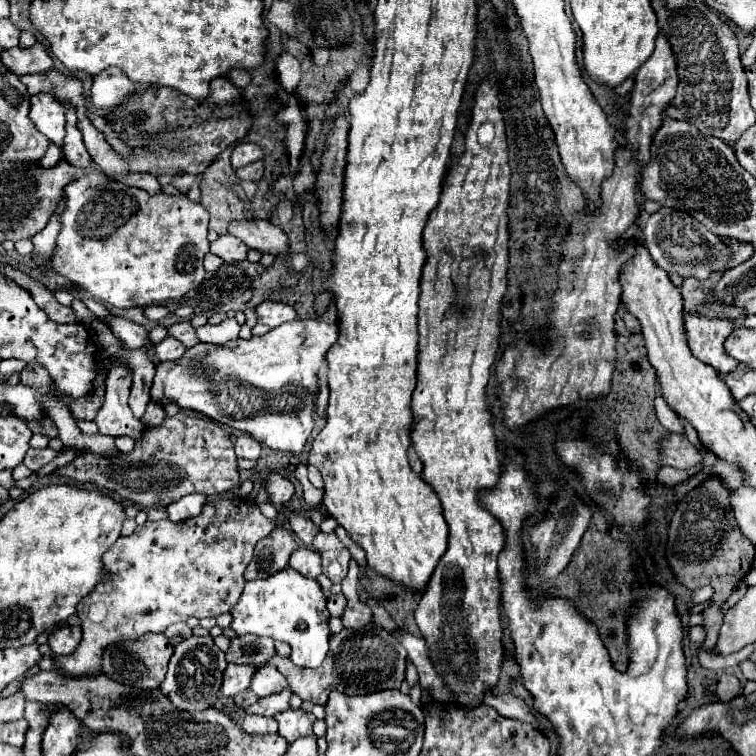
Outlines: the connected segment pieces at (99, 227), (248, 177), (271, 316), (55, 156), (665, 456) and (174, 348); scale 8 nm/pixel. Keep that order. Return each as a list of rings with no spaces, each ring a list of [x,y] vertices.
[[[92,173],[92,175],[84,175],[76,181],[72,181],[70,185],[66,185],[64,189],[64,197],[66,197],[66,207],[64,211],[60,213],[60,233],[58,233],[58,241],[56,241],[56,247],[54,247],[54,253],[52,253],[52,269],[66,277],[72,285],[88,291],[96,301],[104,303],[106,307],[148,307],[152,303],[162,303],[166,299],[180,299],[184,297],[190,289],[198,287],[204,279],[204,267],[202,267],[202,259],[204,255],[208,253],[208,247],[210,247],[210,241],[208,241],[208,213],[202,205],[198,203],[192,203],[186,195],[168,195],[168,193],[156,193],[156,195],[148,195],[146,191],[142,189],[136,189],[136,187],[128,187],[120,181],[114,181],[114,179],[108,179],[104,173]]]
[[[256,161],[256,163],[250,163],[246,167],[236,169],[236,175],[240,181],[258,181],[262,177],[262,171],[264,171],[264,163]]]
[[[264,301],[256,307],[258,323],[264,323],[268,327],[278,327],[290,319],[296,319],[296,309],[286,305],[286,303],[276,303],[276,301]]]
[[[50,142],[43,159],[39,162],[41,167],[53,167],[61,158],[61,149]]]
[[[672,433],[662,441],[660,461],[662,465],[670,465],[676,469],[686,469],[696,465],[702,459],[698,449],[684,437],[684,433]]]
[[[166,337],[162,343],[158,343],[154,347],[154,351],[156,351],[156,355],[158,355],[160,361],[176,361],[176,359],[180,359],[184,355],[186,347],[178,339]]]

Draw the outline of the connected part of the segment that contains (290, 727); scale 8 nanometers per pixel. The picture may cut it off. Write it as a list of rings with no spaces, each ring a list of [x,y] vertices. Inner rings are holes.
[[[288,709],[288,711],[282,711],[278,715],[274,715],[276,721],[278,721],[278,733],[290,743],[290,741],[296,741],[300,737],[306,737],[306,735],[312,735],[312,723],[316,721],[316,717],[312,713],[304,713],[302,709]]]

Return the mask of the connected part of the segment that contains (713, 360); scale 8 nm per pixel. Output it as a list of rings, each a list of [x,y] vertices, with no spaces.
[[[686,315],[684,319],[688,345],[694,357],[712,365],[718,373],[732,373],[738,367],[738,361],[734,361],[724,351],[724,339],[732,333],[734,323],[726,319],[708,319],[700,315]]]

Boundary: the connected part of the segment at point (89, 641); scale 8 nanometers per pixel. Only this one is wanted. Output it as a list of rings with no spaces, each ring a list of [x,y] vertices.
[[[232,497],[232,499],[218,499],[214,503],[206,503],[202,507],[202,513],[196,515],[196,517],[190,517],[190,519],[184,519],[184,521],[170,521],[170,519],[164,519],[164,521],[146,521],[144,525],[136,527],[136,531],[128,537],[118,537],[118,541],[102,555],[102,563],[104,563],[104,569],[110,573],[110,579],[104,579],[100,581],[80,603],[78,603],[78,617],[80,617],[80,625],[84,629],[84,635],[82,635],[82,641],[80,645],[76,647],[74,653],[66,655],[66,657],[58,657],[58,655],[52,655],[54,661],[58,661],[58,669],[62,669],[62,673],[66,673],[68,677],[74,677],[74,679],[86,679],[86,673],[90,673],[90,677],[98,677],[102,675],[102,653],[106,649],[106,645],[114,645],[118,641],[128,641],[128,639],[138,639],[142,635],[146,635],[148,631],[150,633],[164,633],[166,627],[174,625],[174,623],[180,623],[180,621],[188,621],[190,617],[196,617],[196,619],[204,619],[204,617],[218,617],[218,615],[224,615],[224,613],[232,613],[234,605],[238,605],[238,597],[244,589],[244,571],[252,559],[252,551],[254,551],[254,545],[270,535],[270,531],[276,527],[274,521],[266,519],[260,509],[254,505],[254,503],[248,503],[246,499],[238,499],[238,497]]]

